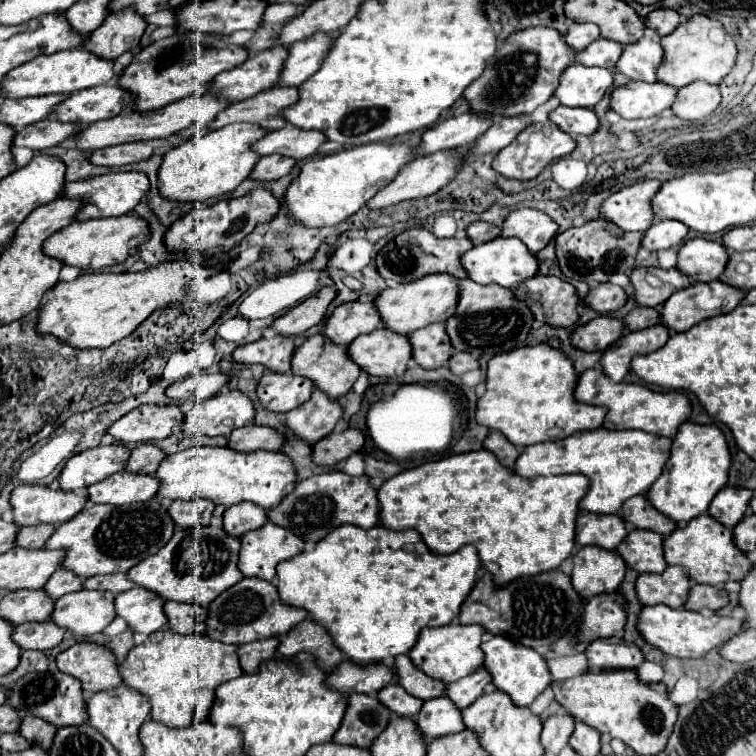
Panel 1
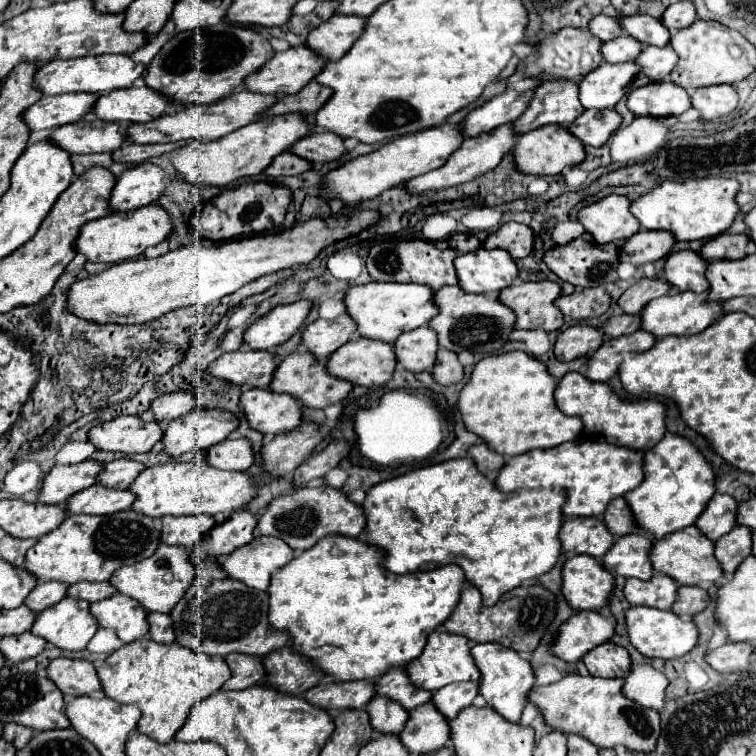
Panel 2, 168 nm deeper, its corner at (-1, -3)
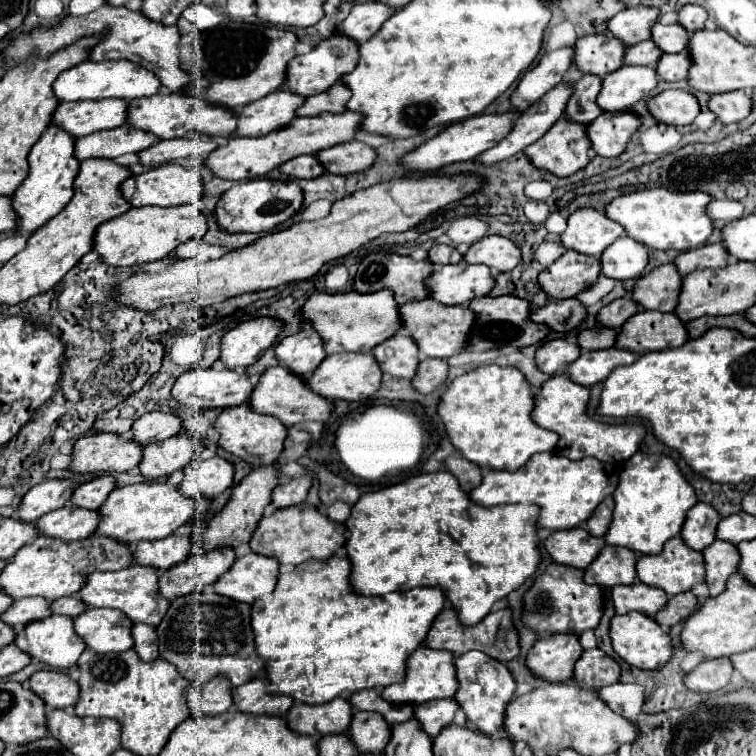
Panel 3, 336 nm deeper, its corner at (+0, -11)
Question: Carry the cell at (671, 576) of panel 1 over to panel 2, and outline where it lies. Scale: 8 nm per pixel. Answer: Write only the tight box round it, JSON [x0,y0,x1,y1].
[623,575,679,609]

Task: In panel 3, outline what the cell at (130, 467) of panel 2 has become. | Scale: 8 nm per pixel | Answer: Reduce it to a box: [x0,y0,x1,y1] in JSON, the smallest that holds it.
[70,475,114,509]

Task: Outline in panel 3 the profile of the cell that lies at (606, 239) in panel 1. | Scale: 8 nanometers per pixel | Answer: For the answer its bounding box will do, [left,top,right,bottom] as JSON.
[538,251,600,299]

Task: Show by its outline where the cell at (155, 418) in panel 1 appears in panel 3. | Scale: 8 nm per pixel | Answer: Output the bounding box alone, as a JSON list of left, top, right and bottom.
[72,433,142,473]

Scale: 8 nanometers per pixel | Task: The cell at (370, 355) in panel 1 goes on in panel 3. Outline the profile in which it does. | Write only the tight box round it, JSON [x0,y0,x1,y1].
[308,353,382,401]

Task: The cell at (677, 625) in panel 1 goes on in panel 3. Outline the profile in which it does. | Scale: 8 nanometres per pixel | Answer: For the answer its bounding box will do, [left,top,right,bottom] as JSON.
[610,611,672,669]

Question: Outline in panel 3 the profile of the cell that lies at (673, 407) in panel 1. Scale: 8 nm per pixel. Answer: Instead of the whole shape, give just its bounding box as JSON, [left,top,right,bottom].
[532,375,644,463]

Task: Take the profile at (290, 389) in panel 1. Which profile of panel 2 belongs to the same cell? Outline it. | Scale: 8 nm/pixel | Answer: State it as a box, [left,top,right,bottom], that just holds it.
[241,389,303,437]

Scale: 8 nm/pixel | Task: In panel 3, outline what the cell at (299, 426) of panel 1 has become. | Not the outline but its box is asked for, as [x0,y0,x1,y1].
[190,467,278,555]

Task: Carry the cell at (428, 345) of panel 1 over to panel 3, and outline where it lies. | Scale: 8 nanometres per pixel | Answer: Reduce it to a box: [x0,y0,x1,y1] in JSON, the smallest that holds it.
[372,333,418,379]

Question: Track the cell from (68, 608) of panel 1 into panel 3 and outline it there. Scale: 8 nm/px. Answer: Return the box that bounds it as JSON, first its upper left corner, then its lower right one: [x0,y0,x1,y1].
[14,615,86,669]

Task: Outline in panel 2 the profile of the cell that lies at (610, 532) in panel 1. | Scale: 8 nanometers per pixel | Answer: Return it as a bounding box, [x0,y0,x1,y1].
[559,519,615,558]

